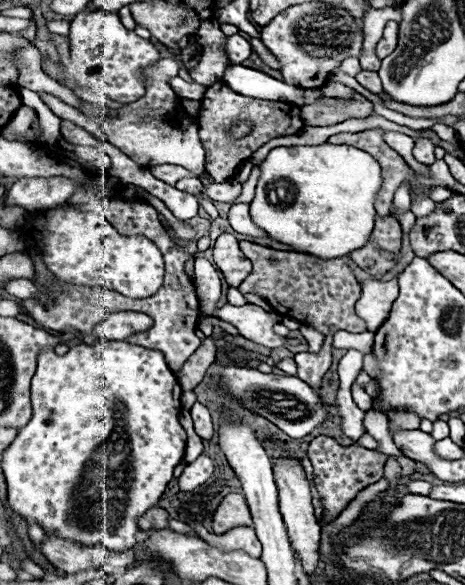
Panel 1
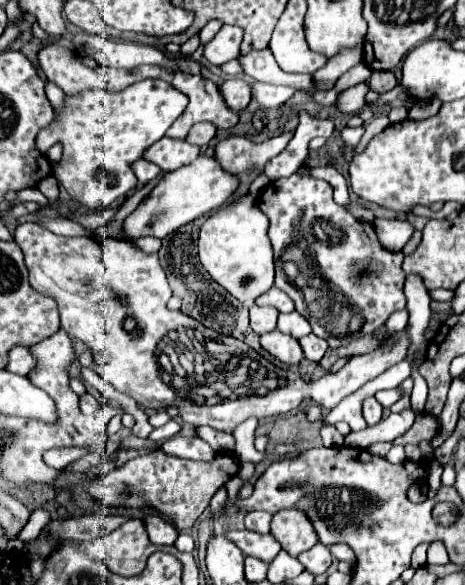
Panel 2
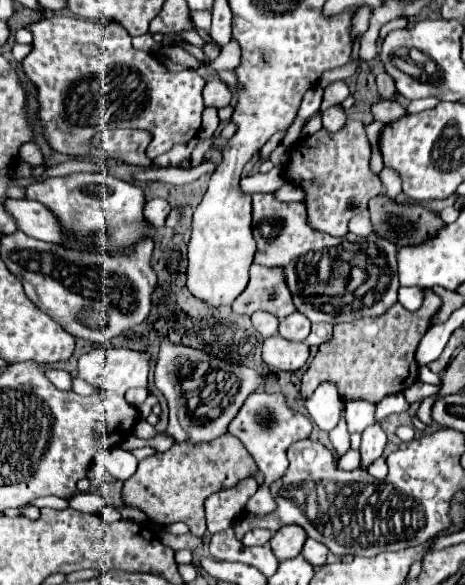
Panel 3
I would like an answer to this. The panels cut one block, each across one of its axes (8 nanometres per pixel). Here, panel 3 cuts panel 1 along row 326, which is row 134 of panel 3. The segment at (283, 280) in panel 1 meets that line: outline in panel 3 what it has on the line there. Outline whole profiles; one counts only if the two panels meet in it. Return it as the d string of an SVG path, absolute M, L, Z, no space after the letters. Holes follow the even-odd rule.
M348 120L342 130L330 134L328 130L320 130L306 140L300 140L290 150L290 162L286 168L288 182L302 186L308 194L308 222L312 228L320 232L328 232L332 236L348 234L348 222L352 216L366 210L368 200L382 194L384 186L378 176L370 172L370 142L366 138L362 122Z

